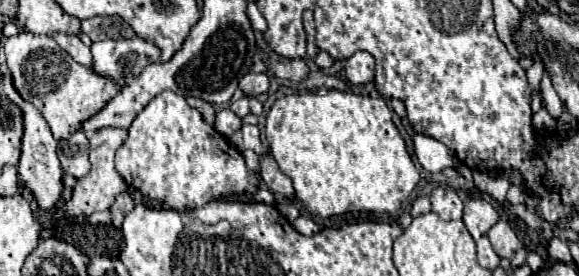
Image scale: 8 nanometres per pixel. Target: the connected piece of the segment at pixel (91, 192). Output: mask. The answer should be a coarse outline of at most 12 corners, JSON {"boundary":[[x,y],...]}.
{"boundary":[[92,131],[92,169],[76,181],[72,199],[54,215],[110,209],[126,181],[114,153],[128,131]]}

